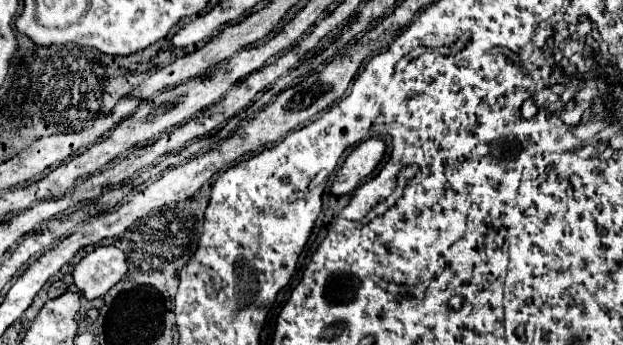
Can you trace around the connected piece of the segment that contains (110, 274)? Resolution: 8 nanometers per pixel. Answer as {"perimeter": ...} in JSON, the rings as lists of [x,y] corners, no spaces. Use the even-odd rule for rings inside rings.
{"perimeter":[[[101,245],[89,251],[75,267],[75,285],[87,299],[105,295],[127,273],[127,259],[115,245]]]}

